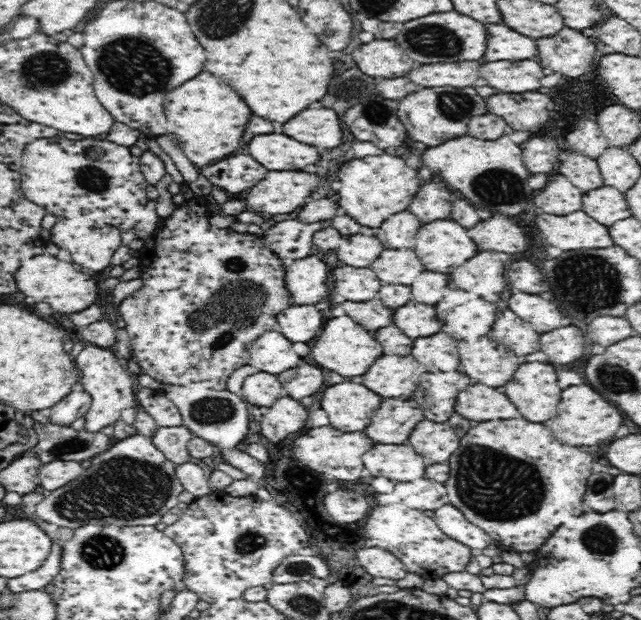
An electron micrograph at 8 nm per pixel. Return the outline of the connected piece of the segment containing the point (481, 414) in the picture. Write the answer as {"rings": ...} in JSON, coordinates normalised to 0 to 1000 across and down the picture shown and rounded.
{"rings":[[[735,618],[711,642],[710,665],[725,676],[755,681],[755,677],[783,677],[805,674],[805,655],[780,635],[774,626]]]}

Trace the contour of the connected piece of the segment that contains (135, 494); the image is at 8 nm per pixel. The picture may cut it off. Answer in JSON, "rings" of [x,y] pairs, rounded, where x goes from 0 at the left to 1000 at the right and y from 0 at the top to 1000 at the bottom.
{"rings":[[[212,700],[190,710],[176,711],[173,721],[142,742],[142,752],[129,756],[122,771],[98,785],[83,790],[55,816],[59,840],[76,852],[103,848],[125,852],[131,847],[162,848],[237,848],[278,813],[278,797],[289,790],[275,768],[276,748],[262,742],[256,731],[229,703]]]}

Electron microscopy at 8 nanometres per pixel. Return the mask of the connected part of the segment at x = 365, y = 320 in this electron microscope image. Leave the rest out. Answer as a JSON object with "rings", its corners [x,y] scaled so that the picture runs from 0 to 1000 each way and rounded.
{"rings":[[[577,484],[568,490],[549,490],[549,487],[534,487],[515,500],[515,510],[546,510],[552,519],[568,526],[571,532],[590,532],[599,526],[612,523],[612,503],[593,487],[593,484]]]}

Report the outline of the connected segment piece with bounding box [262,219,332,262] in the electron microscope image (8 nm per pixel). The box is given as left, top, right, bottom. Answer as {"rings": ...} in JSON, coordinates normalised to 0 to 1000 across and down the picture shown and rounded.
{"rings":[[[518,353],[490,361],[465,355],[441,355],[424,363],[409,381],[417,398],[427,405],[441,421],[452,423],[487,410],[487,381],[490,374],[518,365]]]}

